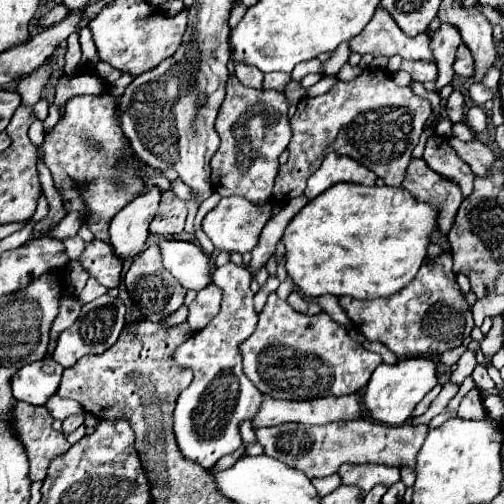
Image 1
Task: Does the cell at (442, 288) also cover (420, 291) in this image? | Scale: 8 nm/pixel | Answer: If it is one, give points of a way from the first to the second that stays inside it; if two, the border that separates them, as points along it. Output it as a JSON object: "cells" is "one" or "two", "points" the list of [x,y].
{"cells":"one","points":[[434,280]]}

